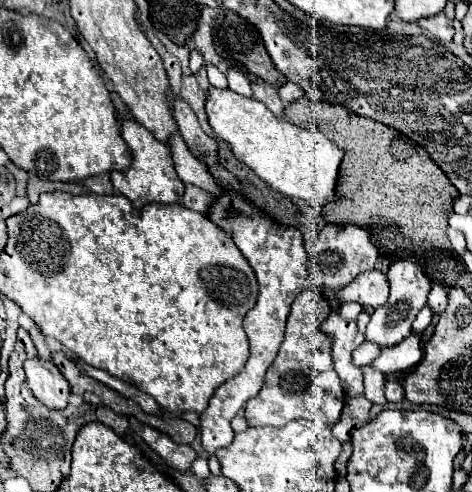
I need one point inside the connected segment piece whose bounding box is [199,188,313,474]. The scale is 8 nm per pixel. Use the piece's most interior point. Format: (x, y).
(276, 253)

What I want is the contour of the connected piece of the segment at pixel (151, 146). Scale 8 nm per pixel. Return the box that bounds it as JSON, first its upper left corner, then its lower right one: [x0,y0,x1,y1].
[111,120,185,208]

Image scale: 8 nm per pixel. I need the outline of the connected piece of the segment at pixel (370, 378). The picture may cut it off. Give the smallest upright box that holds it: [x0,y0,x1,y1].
[361,366,387,404]

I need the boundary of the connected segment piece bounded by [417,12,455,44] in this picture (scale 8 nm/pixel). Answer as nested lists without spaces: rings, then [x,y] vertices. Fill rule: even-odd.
[[[437,14],[437,16],[431,16],[431,18],[423,18],[417,22],[423,30],[427,30],[431,36],[435,36],[437,40],[441,40],[443,44],[449,44],[453,40],[453,24],[445,18],[445,14]]]

